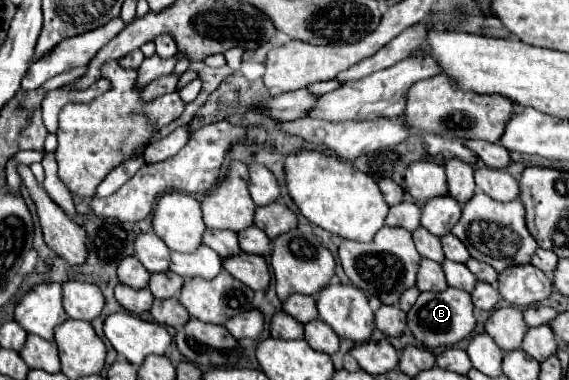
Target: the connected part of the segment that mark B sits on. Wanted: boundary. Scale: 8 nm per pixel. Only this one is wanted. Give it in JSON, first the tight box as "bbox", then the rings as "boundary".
{"bbox":[406,287,476,347],"boundary":[[[448,287],[446,291],[420,293],[416,303],[406,313],[406,325],[424,347],[450,347],[456,341],[468,337],[472,329],[476,327],[474,305],[472,305],[470,293],[462,289],[454,289],[454,287]]]}

